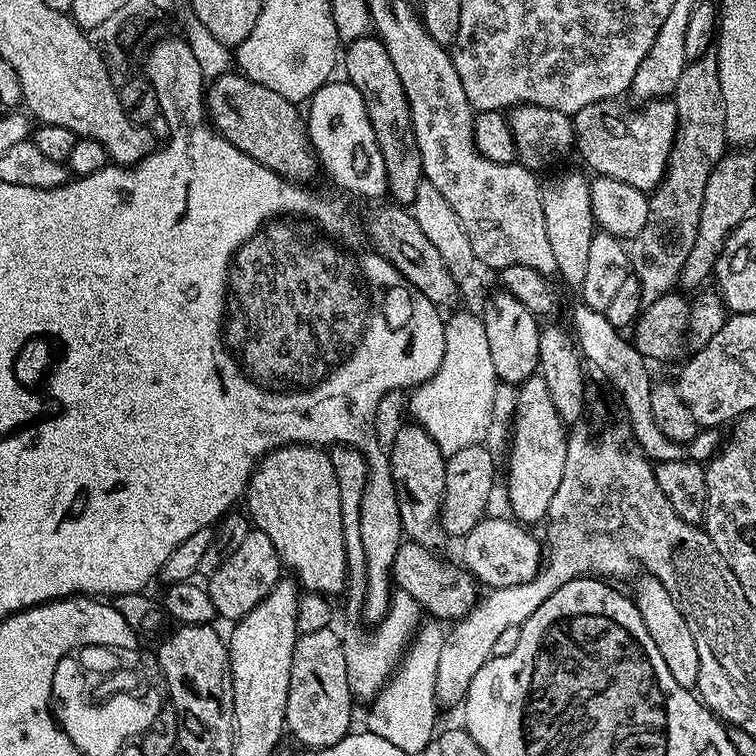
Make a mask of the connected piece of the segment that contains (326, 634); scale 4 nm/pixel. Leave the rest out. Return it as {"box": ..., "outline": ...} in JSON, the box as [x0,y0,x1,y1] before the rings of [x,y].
{"box":[284,626,354,750],"outline":[[[329,626],[322,630],[314,630],[314,634],[300,636],[294,646],[294,654],[292,655],[292,661],[290,662],[290,690],[286,694],[286,718],[284,719],[284,723],[290,736],[293,736],[298,743],[305,744],[305,749],[308,750],[334,746],[334,742],[342,742],[344,736],[347,736],[350,729],[353,727],[352,704],[354,705],[354,697],[350,690],[350,682],[346,678],[346,654],[344,653],[344,642],[341,633],[339,631],[336,633],[334,629],[335,627]]]}

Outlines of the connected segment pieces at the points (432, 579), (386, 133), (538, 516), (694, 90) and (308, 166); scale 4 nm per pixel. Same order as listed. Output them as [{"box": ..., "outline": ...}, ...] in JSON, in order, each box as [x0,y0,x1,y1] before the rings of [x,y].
[{"box":[391,542,478,622],"outline":[[[403,542],[394,556],[391,579],[395,587],[405,592],[409,601],[420,605],[429,617],[455,622],[461,616],[467,616],[478,603],[476,596],[477,581],[471,572],[465,570],[459,563],[447,564],[439,560],[437,553],[421,544]]]},{"box":[342,34,424,206],"outline":[[[369,34],[347,41],[342,52],[342,72],[348,83],[362,94],[362,102],[366,102],[366,114],[370,114],[370,126],[374,126],[374,138],[378,138],[378,150],[382,150],[382,162],[386,162],[387,195],[393,196],[397,205],[411,206],[424,179],[422,154],[418,154],[402,78],[398,78],[398,70],[394,70],[394,62],[380,37]]]},{"box":[508,374,569,526],"outline":[[[539,374],[531,376],[519,385],[516,396],[516,417],[512,420],[512,428],[516,433],[512,436],[512,450],[508,456],[508,508],[511,519],[525,525],[533,526],[547,517],[550,502],[554,498],[558,485],[562,482],[562,470],[566,470],[566,446],[569,429],[564,419],[550,402],[550,394],[546,390],[546,382]]]},{"box":[630,51,729,302],"outline":[[[715,51],[706,53],[702,58],[697,60],[688,60],[685,69],[682,70],[682,76],[678,79],[676,91],[674,93],[676,101],[676,109],[678,110],[678,118],[676,119],[676,142],[672,147],[671,158],[668,160],[668,169],[664,173],[664,181],[657,187],[648,200],[648,221],[646,226],[642,228],[642,234],[638,234],[635,240],[630,244],[630,255],[632,258],[632,275],[637,276],[642,286],[642,294],[645,301],[651,302],[665,296],[673,291],[680,283],[680,275],[682,274],[682,266],[686,266],[686,258],[690,255],[690,250],[694,247],[694,240],[698,238],[698,220],[702,218],[702,200],[706,198],[706,184],[710,182],[710,176],[718,161],[722,159],[726,149],[729,147],[726,138],[726,106],[722,102],[722,82],[718,82],[718,62],[716,61]]]},{"box":[206,71,318,182],"outline":[[[239,71],[223,72],[207,85],[206,116],[212,127],[226,138],[226,142],[230,142],[235,148],[242,150],[242,154],[254,158],[254,162],[270,169],[274,174],[285,176],[287,180],[293,182],[308,182],[304,180],[314,179],[316,172],[318,176],[318,161],[308,137],[305,117],[297,105],[282,98],[282,94],[277,94],[275,90],[269,90],[266,86],[258,86],[258,82],[241,76]]]}]

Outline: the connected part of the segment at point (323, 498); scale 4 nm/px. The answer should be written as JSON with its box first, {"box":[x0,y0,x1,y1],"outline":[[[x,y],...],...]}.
{"box":[246,444,348,598],"outline":[[[285,444],[274,448],[260,459],[252,477],[248,480],[246,501],[247,515],[251,523],[270,542],[280,554],[281,565],[288,568],[298,581],[301,589],[319,592],[322,596],[336,598],[345,591],[348,582],[348,563],[344,545],[344,527],[342,526],[342,502],[338,494],[338,478],[334,474],[331,455],[323,447],[310,444]]]}

